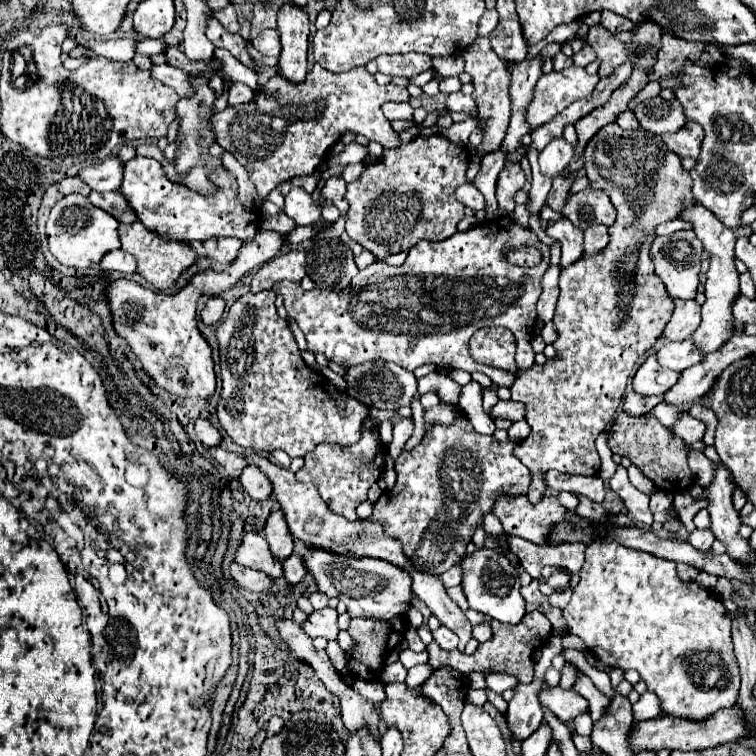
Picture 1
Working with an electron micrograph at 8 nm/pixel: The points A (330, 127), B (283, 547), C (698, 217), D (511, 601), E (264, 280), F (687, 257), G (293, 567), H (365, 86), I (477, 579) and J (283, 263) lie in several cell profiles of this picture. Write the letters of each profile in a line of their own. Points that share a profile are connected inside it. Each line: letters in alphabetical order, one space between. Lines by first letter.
A H
B
C
D I
E J
F
G

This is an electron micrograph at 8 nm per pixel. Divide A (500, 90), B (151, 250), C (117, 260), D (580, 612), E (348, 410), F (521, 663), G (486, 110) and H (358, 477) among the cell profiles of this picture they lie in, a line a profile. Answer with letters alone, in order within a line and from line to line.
A G
B
C
D
E
F
H

